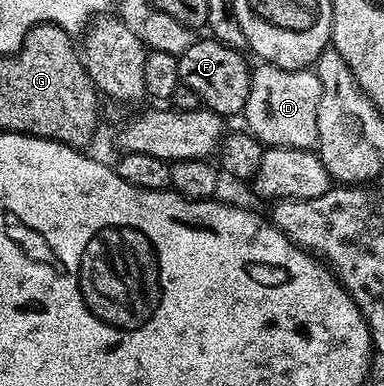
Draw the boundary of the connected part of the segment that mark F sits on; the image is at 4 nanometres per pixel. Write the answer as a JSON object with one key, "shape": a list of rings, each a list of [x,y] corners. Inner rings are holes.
{"shape":[[[212,36],[198,37],[177,59],[181,85],[191,88],[198,96],[201,106],[222,116],[240,115],[247,104],[251,66],[245,63],[246,55],[239,50],[227,48]]]}

